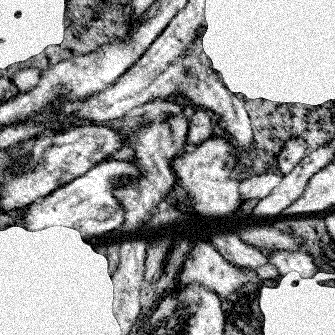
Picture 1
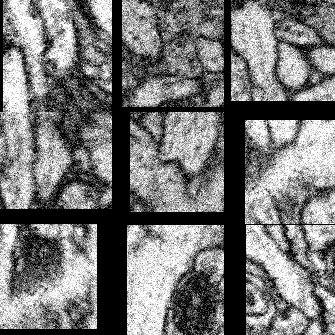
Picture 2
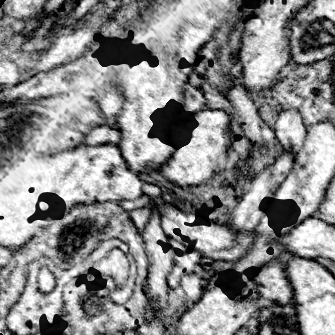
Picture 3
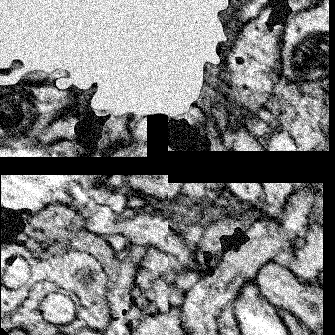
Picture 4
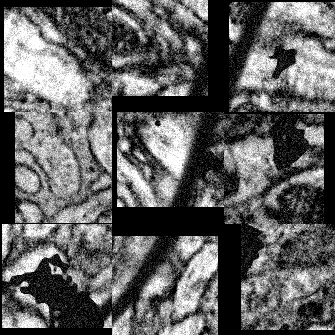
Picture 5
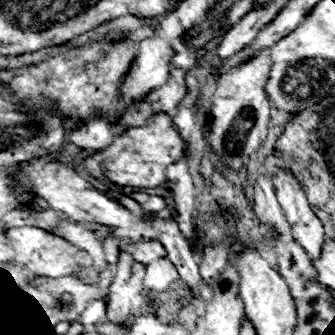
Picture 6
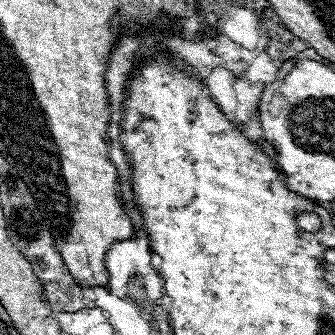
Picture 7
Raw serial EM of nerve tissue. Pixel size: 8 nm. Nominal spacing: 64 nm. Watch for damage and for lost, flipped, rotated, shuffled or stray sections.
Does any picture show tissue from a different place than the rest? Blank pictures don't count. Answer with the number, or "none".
7

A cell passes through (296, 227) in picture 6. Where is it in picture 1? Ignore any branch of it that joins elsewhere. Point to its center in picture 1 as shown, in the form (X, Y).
(290, 157)

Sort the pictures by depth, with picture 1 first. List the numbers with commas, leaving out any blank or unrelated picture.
1, 2, 3, 4, 5, 6

